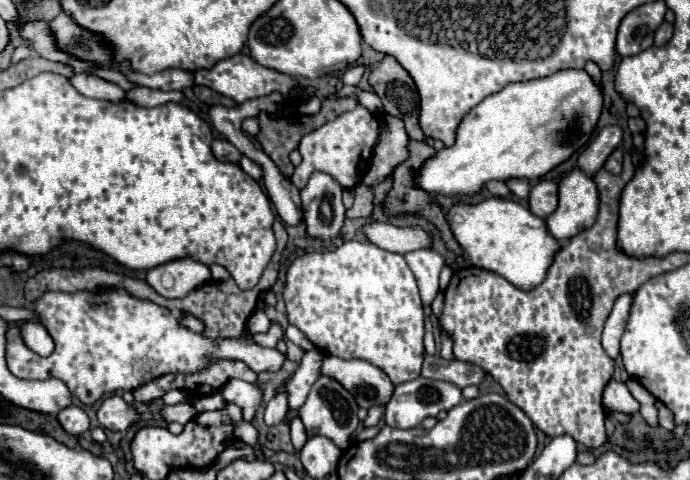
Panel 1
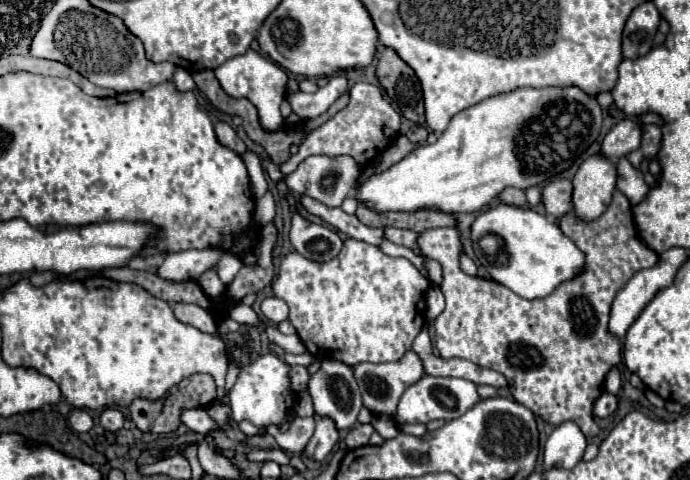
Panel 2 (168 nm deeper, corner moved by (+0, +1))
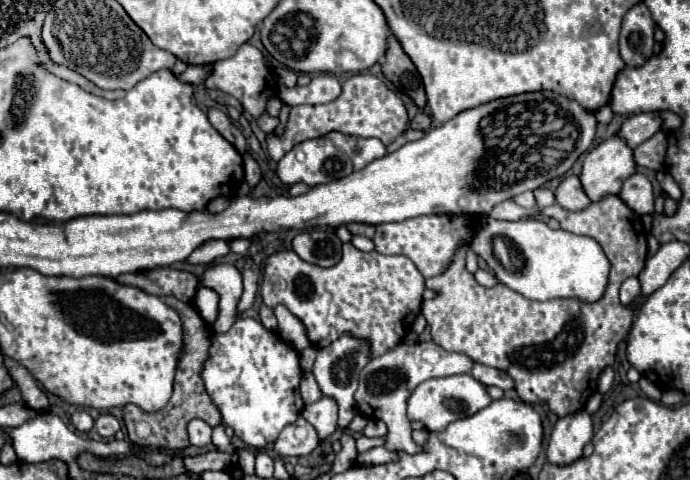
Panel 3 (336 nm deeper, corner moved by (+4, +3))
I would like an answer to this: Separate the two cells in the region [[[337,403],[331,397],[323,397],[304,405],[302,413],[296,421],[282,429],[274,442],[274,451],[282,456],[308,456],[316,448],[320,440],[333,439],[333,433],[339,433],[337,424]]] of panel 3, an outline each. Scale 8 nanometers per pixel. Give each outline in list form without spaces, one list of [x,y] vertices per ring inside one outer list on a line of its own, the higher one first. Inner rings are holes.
[[[323,397],[316,401],[316,403],[310,403],[309,405],[304,405],[302,410],[302,417],[307,420],[308,423],[311,423],[317,431],[317,434],[320,440],[323,443],[326,440],[333,439],[333,433],[339,433],[338,424],[337,424],[337,403],[331,397]]]
[[[301,414],[294,423],[282,429],[274,442],[274,451],[282,456],[308,456],[316,448],[320,438],[311,423],[308,423]]]

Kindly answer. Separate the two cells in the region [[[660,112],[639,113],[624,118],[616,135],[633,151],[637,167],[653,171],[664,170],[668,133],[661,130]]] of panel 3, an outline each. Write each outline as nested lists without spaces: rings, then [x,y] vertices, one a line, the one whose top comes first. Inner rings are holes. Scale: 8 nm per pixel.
[[[660,112],[639,113],[636,115],[628,115],[624,118],[621,129],[616,135],[626,141],[627,147],[631,150],[635,149],[644,141],[654,136],[661,130],[662,120]]]
[[[659,130],[654,136],[633,149],[633,160],[637,167],[653,171],[664,170],[664,159],[668,147],[668,133]]]

